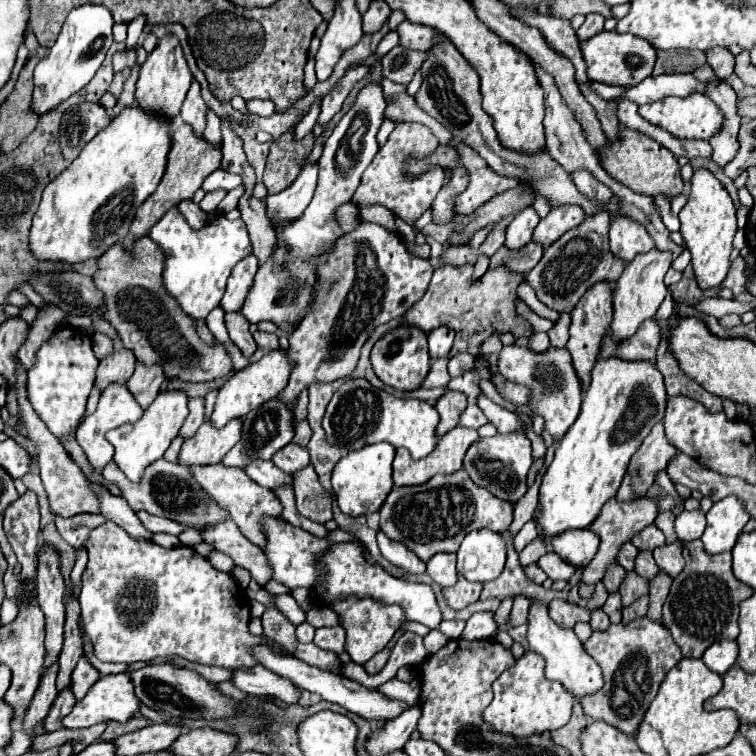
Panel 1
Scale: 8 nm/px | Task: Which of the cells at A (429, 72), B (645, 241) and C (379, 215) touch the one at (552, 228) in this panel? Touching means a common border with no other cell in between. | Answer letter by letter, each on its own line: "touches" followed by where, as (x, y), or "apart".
A: touches (572, 206)
B: apart
C: apart

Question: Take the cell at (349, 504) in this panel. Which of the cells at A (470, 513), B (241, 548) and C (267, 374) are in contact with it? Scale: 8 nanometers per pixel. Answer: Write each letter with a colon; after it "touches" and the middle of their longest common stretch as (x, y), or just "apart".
A: touches (385, 498)
B: apart
C: apart

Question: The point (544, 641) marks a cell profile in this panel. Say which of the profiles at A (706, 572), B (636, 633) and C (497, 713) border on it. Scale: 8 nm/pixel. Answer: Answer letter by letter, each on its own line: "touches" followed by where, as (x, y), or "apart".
A: apart
B: touches (600, 670)
C: touches (549, 678)

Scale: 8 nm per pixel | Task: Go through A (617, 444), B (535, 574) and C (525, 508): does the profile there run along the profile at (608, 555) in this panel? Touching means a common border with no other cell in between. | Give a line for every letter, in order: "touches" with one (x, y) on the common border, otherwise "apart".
A: touches (601, 512)
B: apart
C: apart

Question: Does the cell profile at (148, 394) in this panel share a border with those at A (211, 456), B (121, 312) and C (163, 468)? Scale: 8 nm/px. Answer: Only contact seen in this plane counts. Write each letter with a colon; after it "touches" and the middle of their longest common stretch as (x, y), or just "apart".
A: apart
B: touches (154, 364)
C: apart

